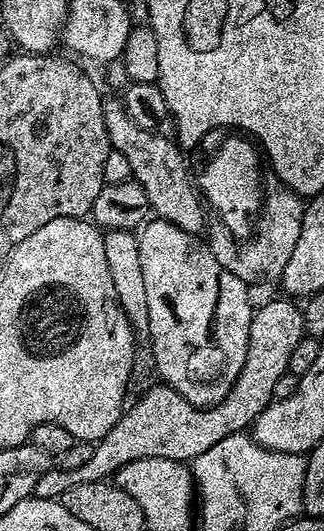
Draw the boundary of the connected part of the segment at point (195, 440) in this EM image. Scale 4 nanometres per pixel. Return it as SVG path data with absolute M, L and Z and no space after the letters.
M282 300L286 301L270 301L267 305L261 306L259 304L255 308L254 318L248 331L246 362L236 379L236 383L219 405L211 405L209 407L193 405L188 403L188 399L184 399L179 395L171 385L157 383L158 385L152 386L134 406L131 404L123 412L122 418L116 423L116 427L112 427L112 431L108 431L108 435L104 435L101 441L94 445L92 457L88 460L88 463L84 463L82 467L76 467L75 470L66 472L51 471L40 475L40 479L34 488L33 496L40 499L48 499L49 501L55 500L69 485L105 481L117 473L124 463L130 463L145 457L159 457L160 459L172 459L173 461L190 463L193 462L194 458L202 455L204 451L208 451L208 447L212 447L215 443L220 443L220 439L224 439L233 433L249 430L253 426L255 419L274 400L275 384L278 382L280 375L284 375L289 370L292 350L295 349L296 343L300 343L300 339L304 336L301 308L293 300Z

